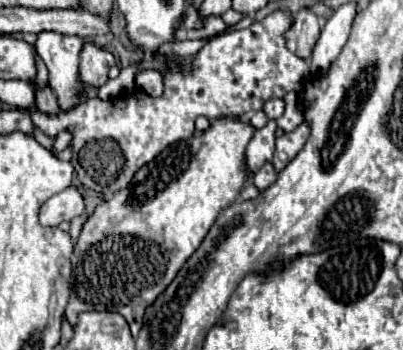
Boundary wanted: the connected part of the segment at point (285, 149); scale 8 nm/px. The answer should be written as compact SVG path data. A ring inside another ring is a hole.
M302 123L292 133L284 133L282 137L276 139L276 153L272 159L272 165L276 171L282 171L298 155L298 151L304 147L308 135L310 135L310 127L308 127L308 123Z

